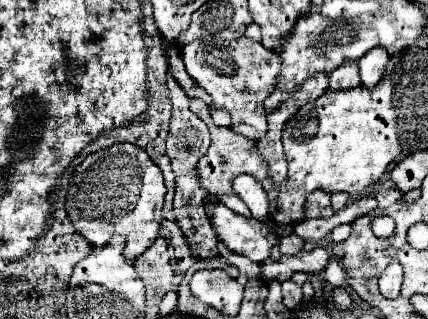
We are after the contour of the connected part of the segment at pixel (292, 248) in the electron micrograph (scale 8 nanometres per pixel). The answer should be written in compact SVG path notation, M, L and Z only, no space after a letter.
M290 234L290 236L280 238L278 248L280 248L280 252L282 252L284 256L294 256L294 254L302 252L302 248L304 248L304 240L302 240L300 236L296 236L296 234Z

